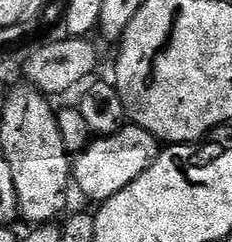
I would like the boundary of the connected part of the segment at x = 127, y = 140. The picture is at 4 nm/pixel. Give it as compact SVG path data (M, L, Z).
M126 124L115 135L98 137L90 140L89 146L82 153L76 154L71 165L71 181L77 189L92 203L100 203L111 199L111 195L119 195L123 187L135 183L139 175L143 175L156 161L159 142L146 129Z

